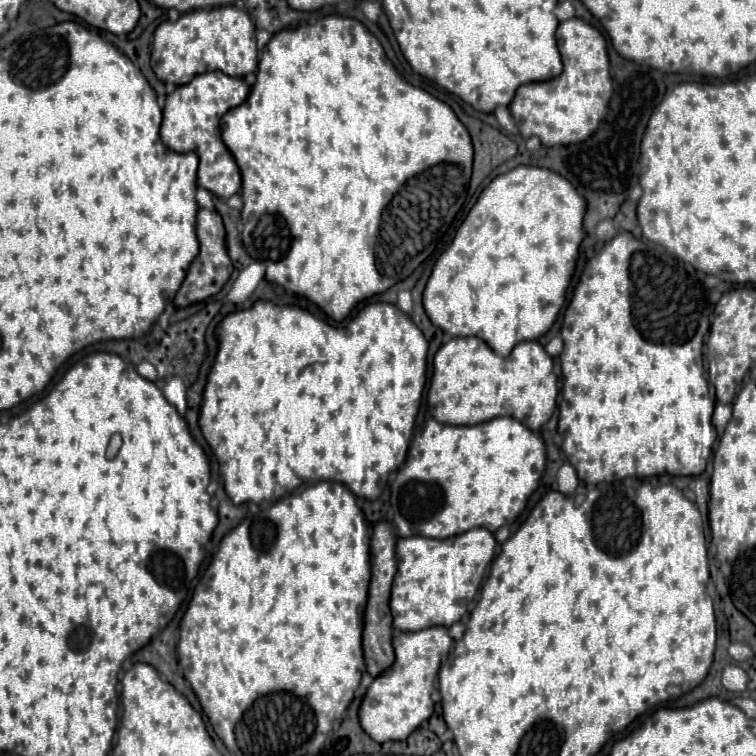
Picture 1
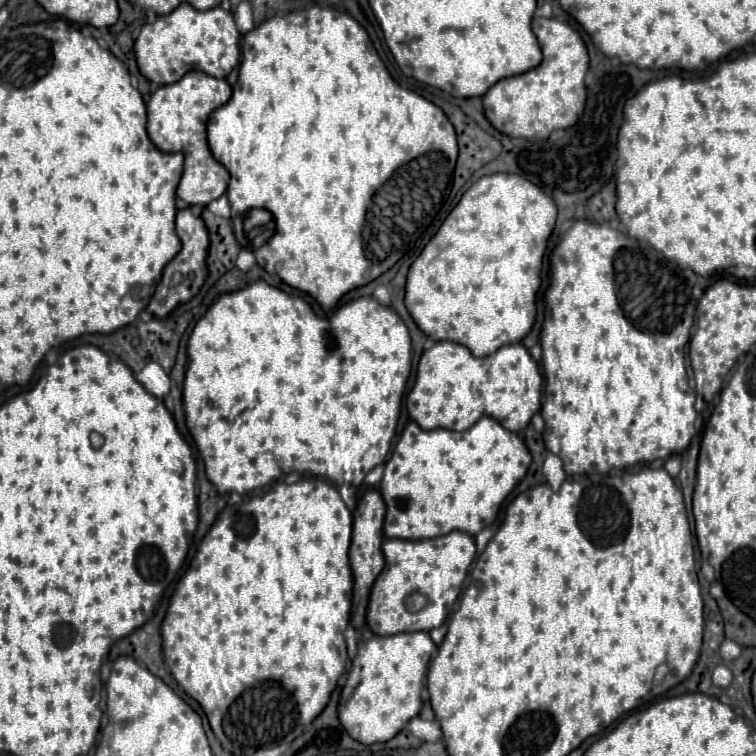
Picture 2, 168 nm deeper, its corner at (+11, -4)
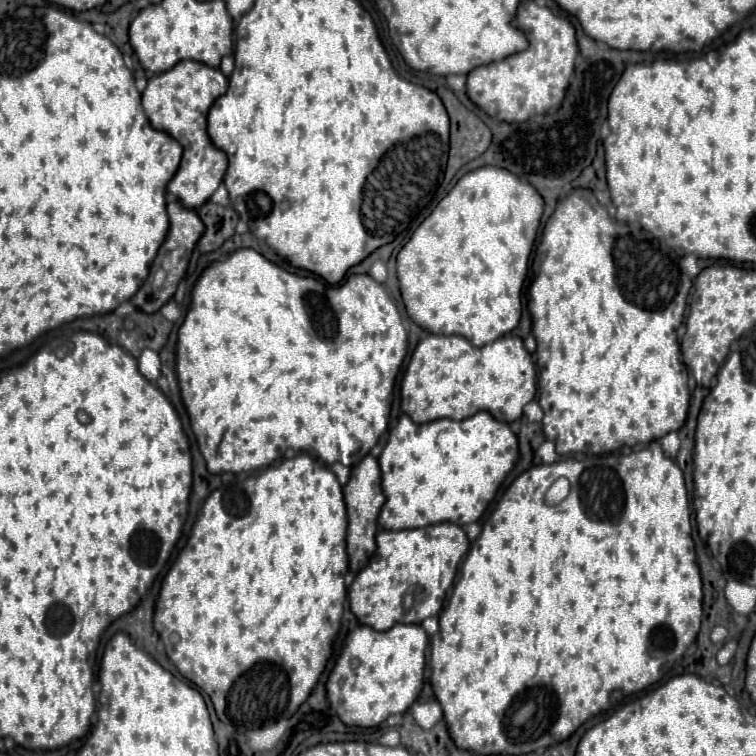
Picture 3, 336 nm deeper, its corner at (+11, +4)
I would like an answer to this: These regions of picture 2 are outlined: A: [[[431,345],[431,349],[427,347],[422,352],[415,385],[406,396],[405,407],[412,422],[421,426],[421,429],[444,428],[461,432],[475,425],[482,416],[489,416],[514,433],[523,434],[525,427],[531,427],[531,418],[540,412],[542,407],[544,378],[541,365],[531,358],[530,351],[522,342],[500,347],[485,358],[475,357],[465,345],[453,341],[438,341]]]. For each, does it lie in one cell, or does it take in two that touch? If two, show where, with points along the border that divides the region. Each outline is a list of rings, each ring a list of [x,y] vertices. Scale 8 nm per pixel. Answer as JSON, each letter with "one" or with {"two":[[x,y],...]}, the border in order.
{"A":"one"}

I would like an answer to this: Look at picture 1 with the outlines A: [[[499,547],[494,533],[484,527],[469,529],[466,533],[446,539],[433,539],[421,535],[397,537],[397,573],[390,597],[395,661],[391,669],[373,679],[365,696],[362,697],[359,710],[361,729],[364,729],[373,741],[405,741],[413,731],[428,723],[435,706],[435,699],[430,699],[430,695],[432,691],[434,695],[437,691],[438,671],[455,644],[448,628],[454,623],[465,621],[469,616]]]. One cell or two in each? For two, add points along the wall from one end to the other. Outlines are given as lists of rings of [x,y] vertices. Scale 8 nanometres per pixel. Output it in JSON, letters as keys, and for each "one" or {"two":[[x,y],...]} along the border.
{"A":{"two":[[447,628],[437,625],[414,632],[394,631]]}}

